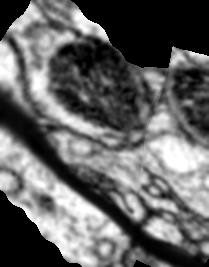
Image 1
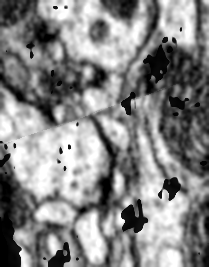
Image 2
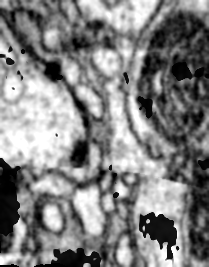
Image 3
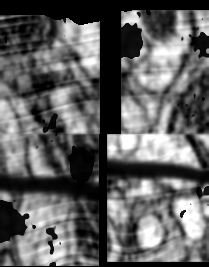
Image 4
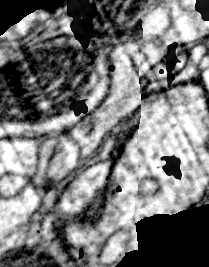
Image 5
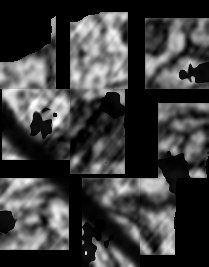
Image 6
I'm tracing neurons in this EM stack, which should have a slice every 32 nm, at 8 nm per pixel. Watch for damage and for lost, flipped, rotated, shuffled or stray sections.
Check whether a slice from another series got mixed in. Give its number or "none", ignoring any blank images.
6

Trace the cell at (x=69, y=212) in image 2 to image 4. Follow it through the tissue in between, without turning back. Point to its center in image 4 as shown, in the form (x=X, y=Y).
(x=146, y=190)

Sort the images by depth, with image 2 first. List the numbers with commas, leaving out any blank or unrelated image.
2, 3, 4, 5, 1

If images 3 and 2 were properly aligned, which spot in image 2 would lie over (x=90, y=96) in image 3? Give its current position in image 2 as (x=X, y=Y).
(x=114, y=126)

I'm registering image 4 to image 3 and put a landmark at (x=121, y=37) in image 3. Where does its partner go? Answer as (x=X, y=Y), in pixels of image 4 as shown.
(x=146, y=94)

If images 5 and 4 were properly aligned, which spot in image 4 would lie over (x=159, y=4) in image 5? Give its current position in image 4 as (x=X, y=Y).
(x=66, y=204)

